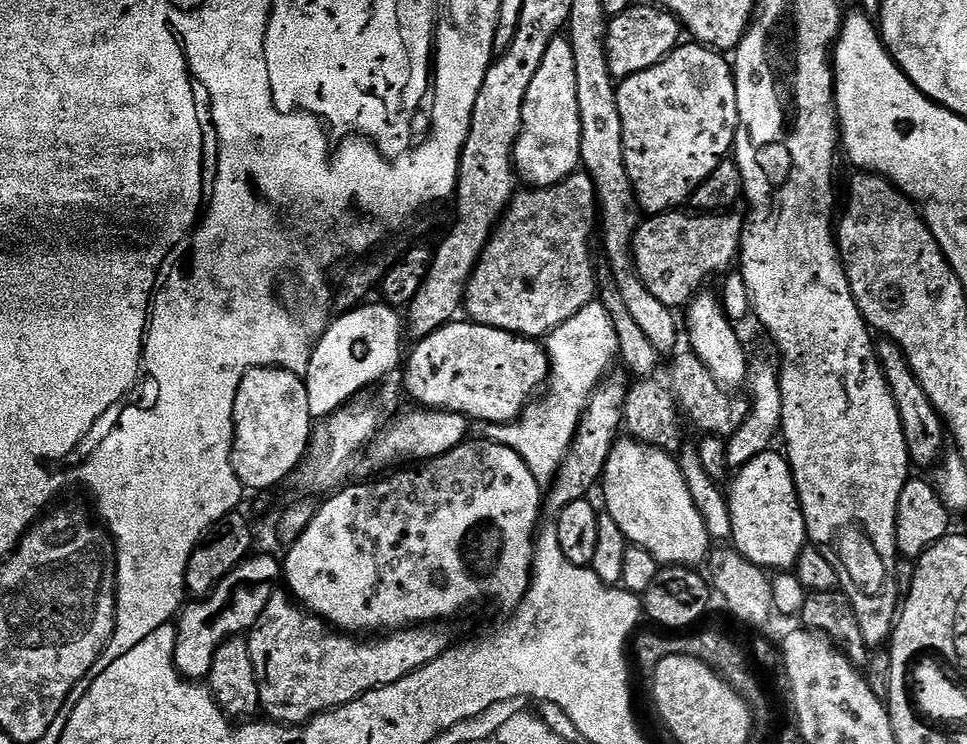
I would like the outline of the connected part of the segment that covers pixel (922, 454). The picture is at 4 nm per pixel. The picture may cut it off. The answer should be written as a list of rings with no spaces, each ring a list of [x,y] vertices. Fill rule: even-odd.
[[[884,342],[884,345],[881,343],[878,348],[878,359],[883,367],[888,385],[892,388],[892,394],[896,398],[896,405],[900,411],[900,421],[904,423],[904,437],[909,457],[915,463],[917,460],[920,464],[939,465],[946,452],[944,449],[946,425],[940,419],[940,413],[937,412],[928,395],[922,390],[918,378],[910,370],[899,346],[891,342]]]

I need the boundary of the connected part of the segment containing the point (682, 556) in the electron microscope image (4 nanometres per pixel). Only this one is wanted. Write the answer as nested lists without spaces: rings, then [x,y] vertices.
[[[631,438],[617,439],[610,450],[610,458],[604,467],[602,489],[604,500],[608,503],[607,515],[618,522],[622,534],[626,534],[629,545],[650,550],[661,566],[683,566],[695,569],[709,559],[710,549],[714,541],[706,530],[706,522],[702,514],[698,514],[698,506],[694,506],[694,498],[690,498],[690,490],[686,486],[686,478],[680,469],[679,459],[669,452],[643,444]]]

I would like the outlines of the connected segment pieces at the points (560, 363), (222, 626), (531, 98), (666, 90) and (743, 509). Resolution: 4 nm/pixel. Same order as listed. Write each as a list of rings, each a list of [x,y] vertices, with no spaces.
[[[588,304],[574,318],[548,333],[546,351],[550,365],[550,385],[546,390],[548,397],[541,404],[531,403],[519,420],[489,427],[486,432],[487,439],[510,446],[510,450],[514,450],[522,462],[530,466],[530,474],[534,474],[541,486],[551,485],[555,481],[560,467],[572,450],[576,431],[580,428],[580,420],[588,409],[588,403],[592,401],[592,395],[613,371],[612,363],[620,356],[620,342],[612,316],[603,304]]]
[[[253,554],[230,570],[207,598],[196,598],[179,613],[176,629],[176,668],[187,679],[203,681],[214,666],[214,656],[222,642],[247,633],[258,622],[262,610],[278,591],[282,564],[272,556]]]
[[[559,36],[551,40],[546,56],[542,60],[534,81],[527,90],[523,102],[523,126],[516,139],[513,160],[519,177],[534,188],[551,188],[572,176],[581,167],[581,110],[578,108],[578,88],[573,46],[567,37]]]
[[[684,42],[650,70],[619,81],[616,97],[618,114],[622,114],[624,157],[641,213],[658,216],[679,209],[683,200],[691,201],[695,189],[706,183],[735,149],[736,132],[740,128],[736,77],[733,65],[720,56],[723,55],[719,51],[705,45]]]
[[[776,450],[758,454],[754,462],[746,462],[746,466],[739,469],[735,476],[736,481],[727,498],[732,511],[731,543],[736,551],[741,552],[751,564],[765,570],[795,569],[809,538],[787,455],[780,453],[779,456]]]

